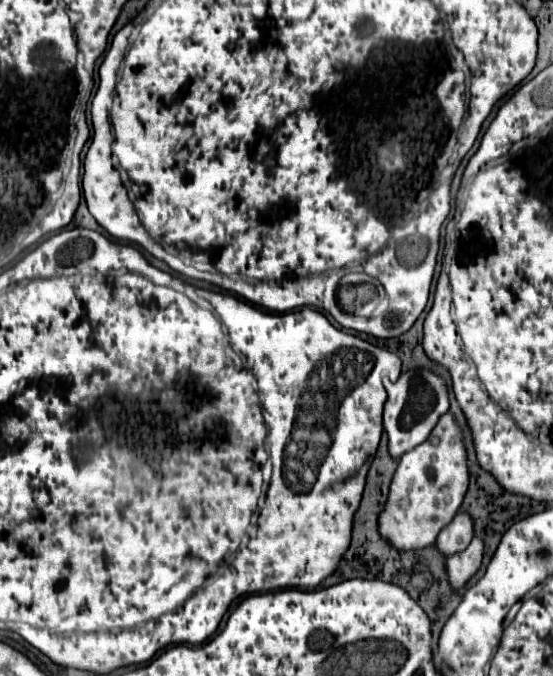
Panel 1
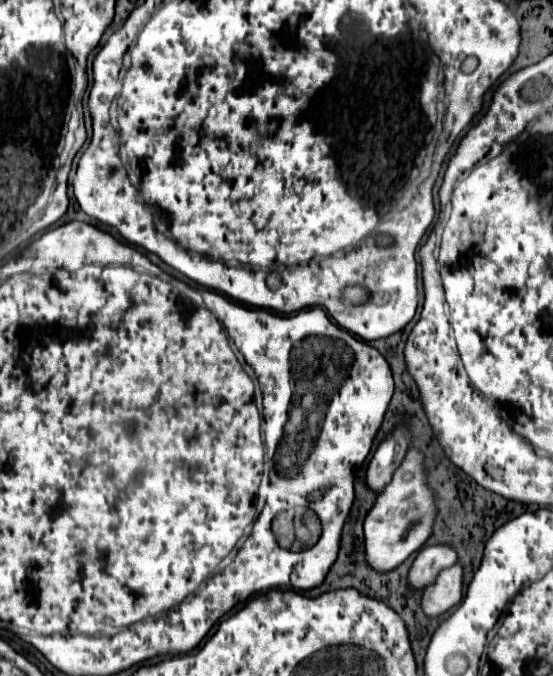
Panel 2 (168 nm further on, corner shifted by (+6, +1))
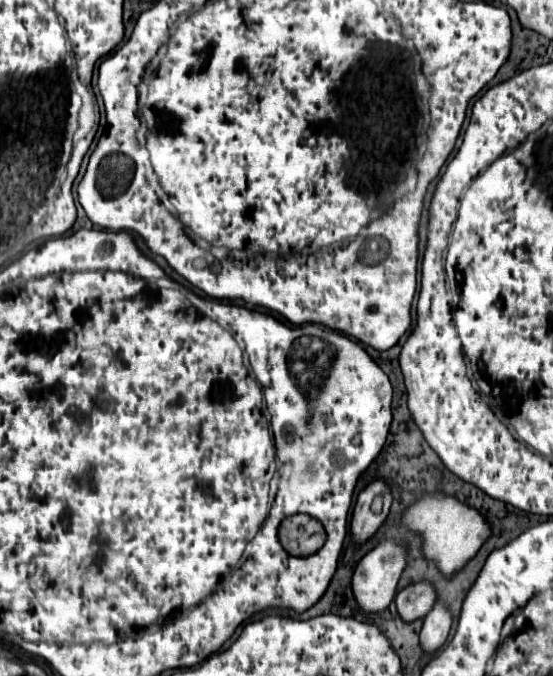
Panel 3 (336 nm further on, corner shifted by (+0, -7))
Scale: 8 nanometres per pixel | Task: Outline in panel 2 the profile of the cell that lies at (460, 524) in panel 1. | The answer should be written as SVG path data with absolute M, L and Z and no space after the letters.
M446 543L428 545L428 547L420 549L420 553L412 565L412 573L408 577L410 577L412 585L422 589L436 579L436 573L440 573L440 569L452 567L456 561L458 561L458 553L452 545L446 545Z

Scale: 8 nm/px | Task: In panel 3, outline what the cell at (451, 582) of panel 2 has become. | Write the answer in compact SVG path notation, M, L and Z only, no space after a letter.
M436 603L432 607L432 611L424 617L424 625L420 631L420 647L424 653L436 653L438 649L442 649L442 645L448 639L452 627L452 617L450 611L446 609L446 605Z

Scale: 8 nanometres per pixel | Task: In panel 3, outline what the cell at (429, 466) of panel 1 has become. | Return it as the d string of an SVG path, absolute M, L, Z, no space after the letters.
M384 541L378 547L374 547L368 555L364 555L352 575L352 593L354 593L358 607L366 613L384 611L396 595L396 585L404 567L406 567L406 549L400 543Z

